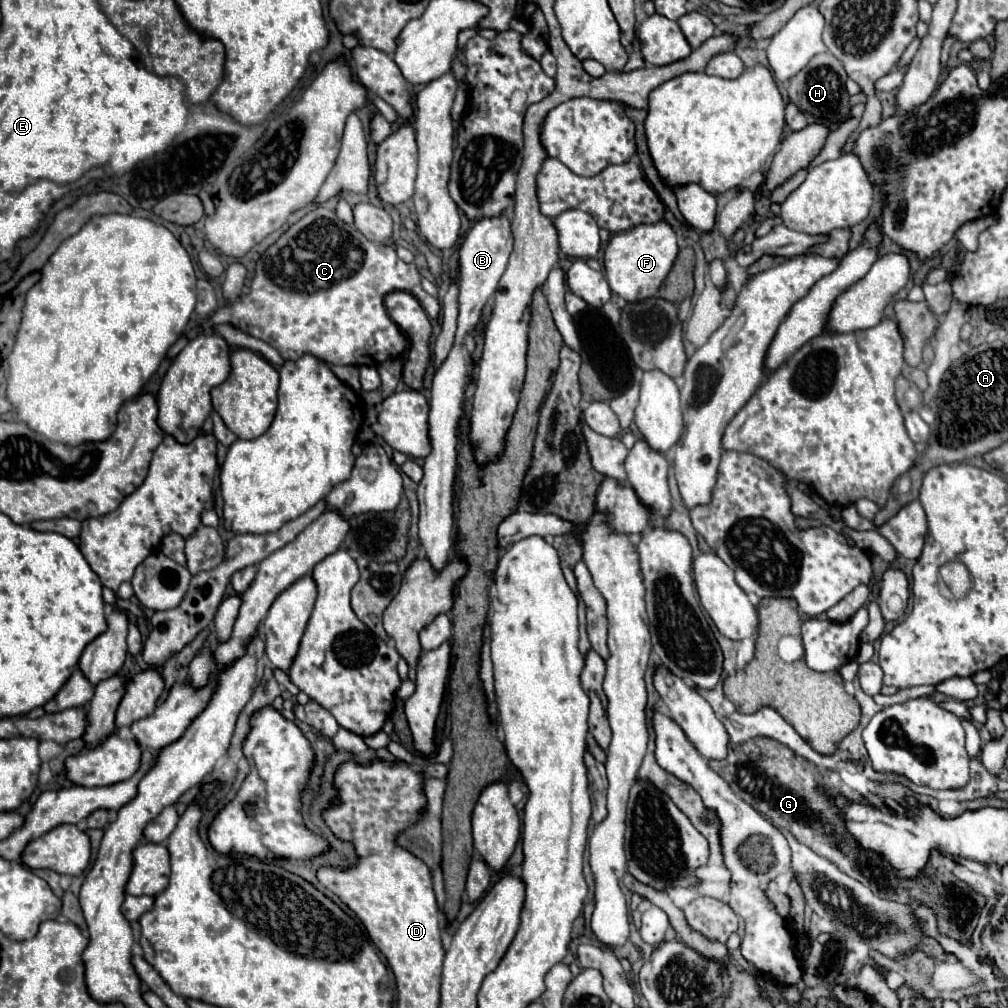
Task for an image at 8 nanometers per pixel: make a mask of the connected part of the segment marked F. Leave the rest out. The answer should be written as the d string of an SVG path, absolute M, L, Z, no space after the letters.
M660 220L656 224L638 224L628 232L618 232L610 238L604 254L604 272L610 284L610 290L624 298L626 302L640 302L654 298L670 272L678 254L676 234L668 222Z

